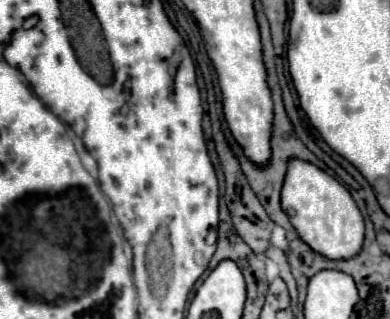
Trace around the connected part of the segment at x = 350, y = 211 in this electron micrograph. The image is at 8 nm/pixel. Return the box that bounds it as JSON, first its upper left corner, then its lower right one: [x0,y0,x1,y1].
[282,159,364,261]

